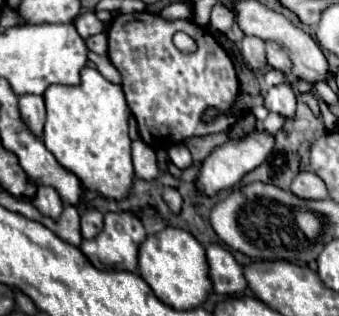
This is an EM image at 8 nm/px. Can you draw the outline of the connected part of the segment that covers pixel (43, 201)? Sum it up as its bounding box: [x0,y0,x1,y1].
[30,185,64,221]

